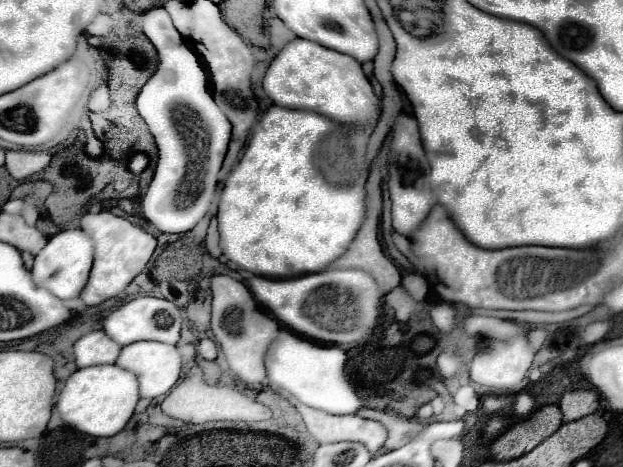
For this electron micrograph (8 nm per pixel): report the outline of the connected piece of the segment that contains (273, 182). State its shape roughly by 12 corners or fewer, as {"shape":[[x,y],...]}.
{"shape":[[267,109],[223,183],[221,251],[275,279],[341,257],[365,191],[313,169],[329,119]]}

